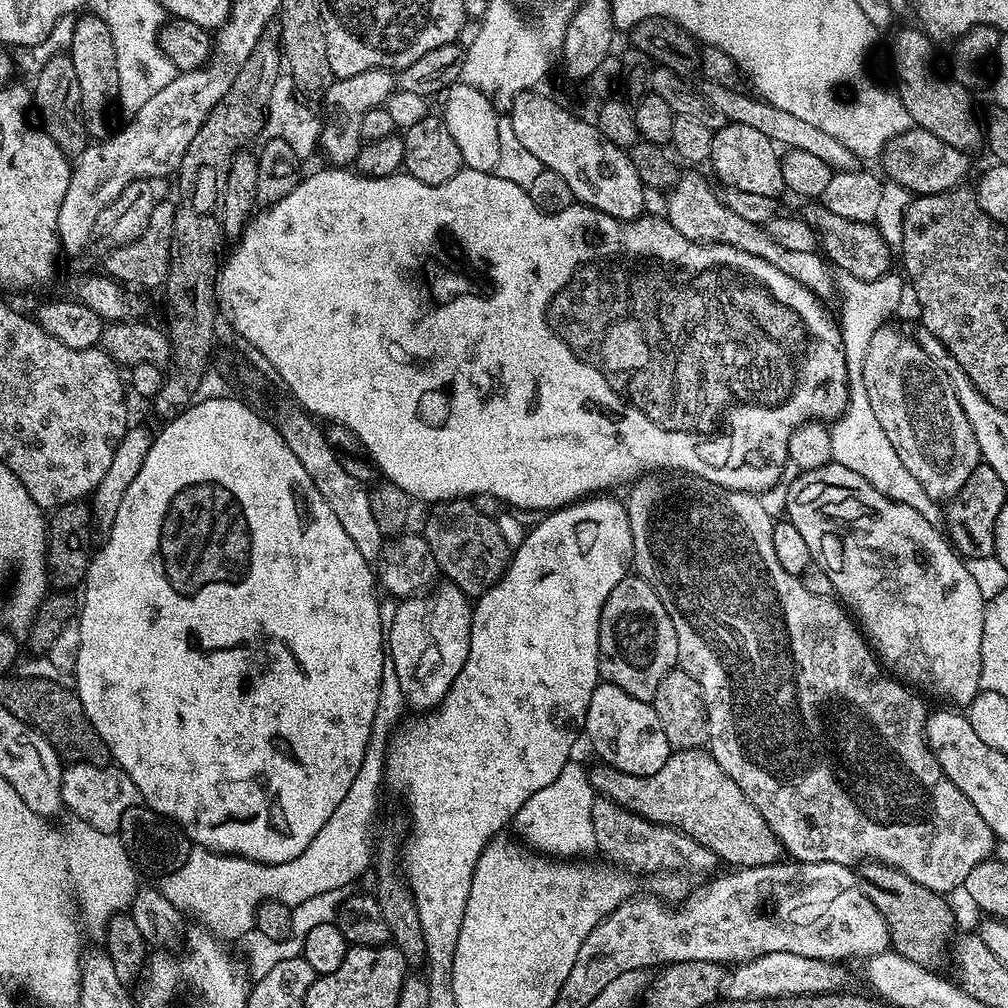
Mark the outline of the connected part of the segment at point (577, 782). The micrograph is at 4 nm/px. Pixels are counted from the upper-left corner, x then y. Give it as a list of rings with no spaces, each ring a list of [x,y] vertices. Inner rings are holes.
[[[576,763],[562,766],[562,774],[558,774],[550,786],[538,790],[538,794],[534,794],[534,798],[530,798],[526,806],[518,810],[514,821],[514,828],[525,836],[523,839],[529,845],[558,858],[574,858],[596,848],[592,811],[598,796],[588,777],[589,769]]]

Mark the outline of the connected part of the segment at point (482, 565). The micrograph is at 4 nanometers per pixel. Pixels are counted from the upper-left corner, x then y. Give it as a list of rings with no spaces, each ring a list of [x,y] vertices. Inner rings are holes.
[[[464,498],[437,503],[424,524],[422,535],[430,546],[430,554],[434,554],[437,569],[445,572],[448,575],[445,577],[461,588],[465,596],[479,598],[504,577],[510,549],[495,519],[472,504],[475,503]]]

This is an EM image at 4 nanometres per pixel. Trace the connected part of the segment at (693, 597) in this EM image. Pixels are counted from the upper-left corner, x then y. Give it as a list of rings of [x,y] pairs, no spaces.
[[[650,474],[635,481],[627,489],[632,564],[635,575],[646,581],[658,594],[658,598],[662,598],[662,606],[666,606],[670,622],[674,622],[674,634],[678,634],[679,667],[688,671],[702,688],[707,716],[707,751],[711,752],[718,766],[722,766],[722,770],[726,770],[726,774],[738,782],[742,794],[750,798],[758,814],[766,818],[770,830],[774,830],[785,853],[793,861],[801,864],[838,862],[849,866],[861,862],[879,862],[889,864],[914,882],[935,892],[949,894],[955,888],[957,891],[963,885],[966,874],[970,874],[974,866],[993,855],[994,837],[982,814],[974,810],[974,802],[970,802],[970,798],[966,798],[966,794],[962,794],[962,790],[950,782],[928,749],[926,729],[930,708],[924,705],[925,697],[885,671],[857,621],[849,615],[843,603],[837,602],[832,596],[810,594],[810,590],[802,586],[799,576],[786,574],[786,570],[782,570],[774,554],[774,516],[768,513],[759,495],[723,488],[687,474],[672,474],[667,477],[669,480],[660,478],[659,475]]]

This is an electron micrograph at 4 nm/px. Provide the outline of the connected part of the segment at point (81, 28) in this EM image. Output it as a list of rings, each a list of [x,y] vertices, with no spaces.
[[[81,15],[72,28],[72,49],[70,55],[74,62],[74,74],[78,78],[80,91],[80,114],[88,127],[89,137],[104,138],[109,135],[108,107],[117,103],[118,58],[114,58],[114,38],[110,38],[110,26],[103,15]]]

